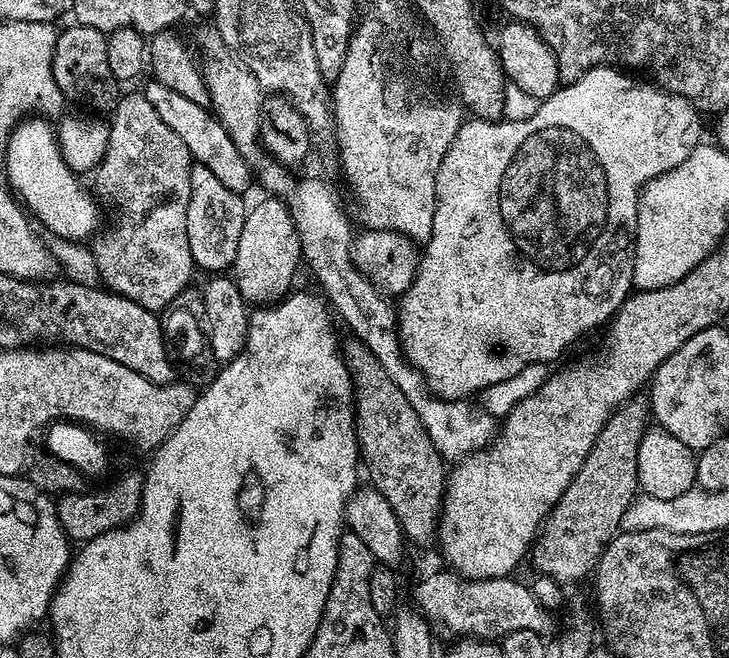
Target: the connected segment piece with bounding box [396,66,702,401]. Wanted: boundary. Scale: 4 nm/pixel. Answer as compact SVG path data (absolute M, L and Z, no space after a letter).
M616 66L592 68L588 72L581 74L572 84L564 84L557 88L556 93L550 98L540 101L538 110L534 114L530 114L530 118L526 118L525 120L505 120L503 118L499 120L477 120L475 118L468 118L463 121L463 124L457 132L457 136L453 140L453 144L450 146L450 150L446 150L446 154L438 166L434 226L432 227L430 238L423 245L420 268L416 272L414 282L405 290L404 295L399 297L398 311L396 314L396 323L400 329L400 347L404 349L404 356L424 375L428 389L439 400L468 400L472 398L475 392L477 395L483 393L484 389L494 386L494 382L502 382L506 378L514 378L514 374L526 370L526 366L530 366L531 364L547 365L549 363L548 360L558 359L583 332L588 332L591 328L598 327L600 323L603 325L605 322L611 321L612 317L624 305L625 300L628 299L630 293L633 291L632 257L634 255L634 241L636 238L636 207L640 201L640 192L651 180L679 166L696 149L696 145L701 143L702 136L700 136L699 120L701 117L689 100L681 96L675 96L672 92L665 92L663 88L657 88L651 82L645 82L643 84L642 81L635 80L632 76L635 75L629 74L627 71L621 70Z

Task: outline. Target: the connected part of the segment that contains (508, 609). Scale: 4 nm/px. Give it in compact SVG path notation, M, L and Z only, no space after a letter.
M443 570L426 577L416 590L416 605L429 619L440 622L448 632L453 632L456 638L475 638L489 642L499 641L509 636L514 630L534 630L547 633L553 618L550 612L539 604L527 583L519 584L516 578L501 578L499 580L469 580L451 570Z

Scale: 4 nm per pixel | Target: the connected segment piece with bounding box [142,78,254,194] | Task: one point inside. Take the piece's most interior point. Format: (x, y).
(208, 142)

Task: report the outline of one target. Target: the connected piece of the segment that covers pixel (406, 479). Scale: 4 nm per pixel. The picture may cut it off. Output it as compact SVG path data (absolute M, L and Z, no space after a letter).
M349 338L345 344L343 341L342 355L348 373L352 375L356 442L363 467L364 464L368 467L368 476L372 479L369 480L371 487L376 488L382 498L386 498L386 502L390 502L390 510L394 510L409 545L417 544L420 548L427 544L435 545L440 531L440 512L444 509L446 461L434 446L434 442L430 442L430 434L426 434L426 426L422 426L422 418L418 418L414 406L410 406L410 401L406 399L406 394L402 394L398 386L394 386L390 374L382 370L382 362L374 358L372 351L361 340Z

